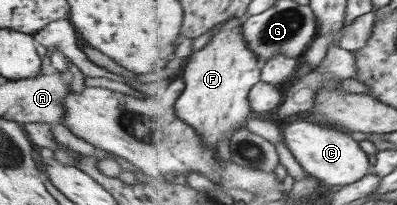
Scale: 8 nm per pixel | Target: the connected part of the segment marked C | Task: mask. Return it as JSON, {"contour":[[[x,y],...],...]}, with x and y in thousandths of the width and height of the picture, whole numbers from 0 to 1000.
{"contour":[[[746,585],[720,610],[715,698],[746,785],[763,815],[771,854],[806,873],[829,902],[877,907],[899,893],[940,839],[942,766],[904,717],[904,688],[877,644],[859,644],[829,610]]]}

